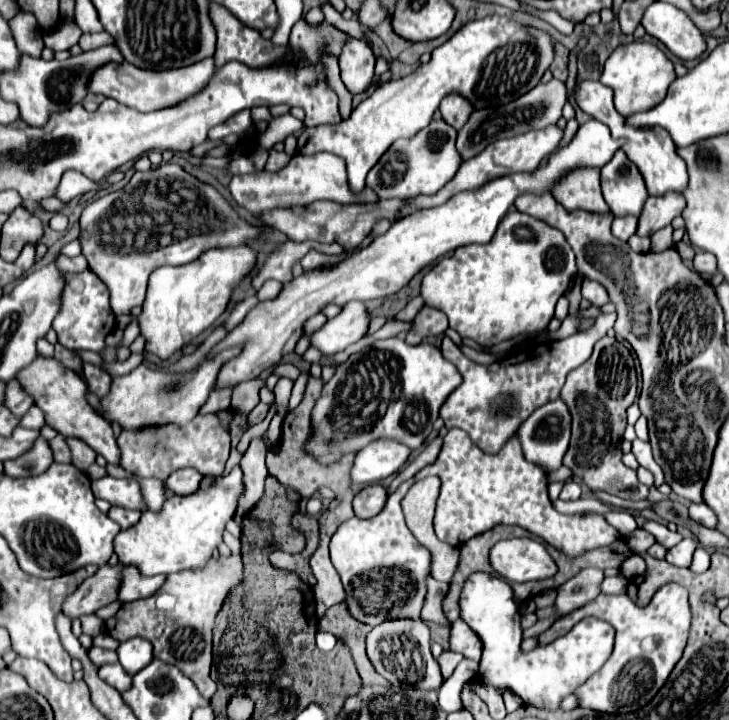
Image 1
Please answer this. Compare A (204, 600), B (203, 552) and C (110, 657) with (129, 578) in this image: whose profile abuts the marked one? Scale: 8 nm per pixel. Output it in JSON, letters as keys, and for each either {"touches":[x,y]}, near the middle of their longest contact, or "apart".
{"A":{"touches":[147,596]},"B":{"touches":[143,574]},"C":"apart"}

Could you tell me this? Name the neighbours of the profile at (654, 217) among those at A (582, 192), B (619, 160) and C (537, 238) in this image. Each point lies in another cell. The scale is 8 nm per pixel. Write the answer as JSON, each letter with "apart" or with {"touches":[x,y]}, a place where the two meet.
{"A":"apart","B":{"touches":[643,205]},"C":"apart"}

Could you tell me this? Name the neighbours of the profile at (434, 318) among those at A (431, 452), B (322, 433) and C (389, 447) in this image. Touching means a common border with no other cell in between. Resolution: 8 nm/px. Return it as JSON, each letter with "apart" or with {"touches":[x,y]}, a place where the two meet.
{"A":"apart","B":{"touches":[410,344]},"C":"apart"}

